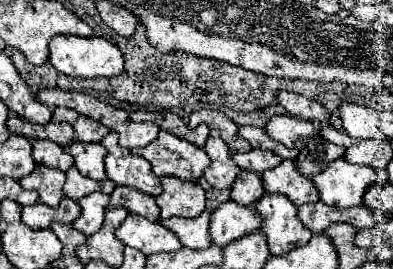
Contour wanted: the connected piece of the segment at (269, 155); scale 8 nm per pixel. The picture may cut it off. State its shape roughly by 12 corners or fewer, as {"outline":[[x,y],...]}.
{"outline":[[272,150],[234,152],[242,170],[260,174],[282,162]]}

